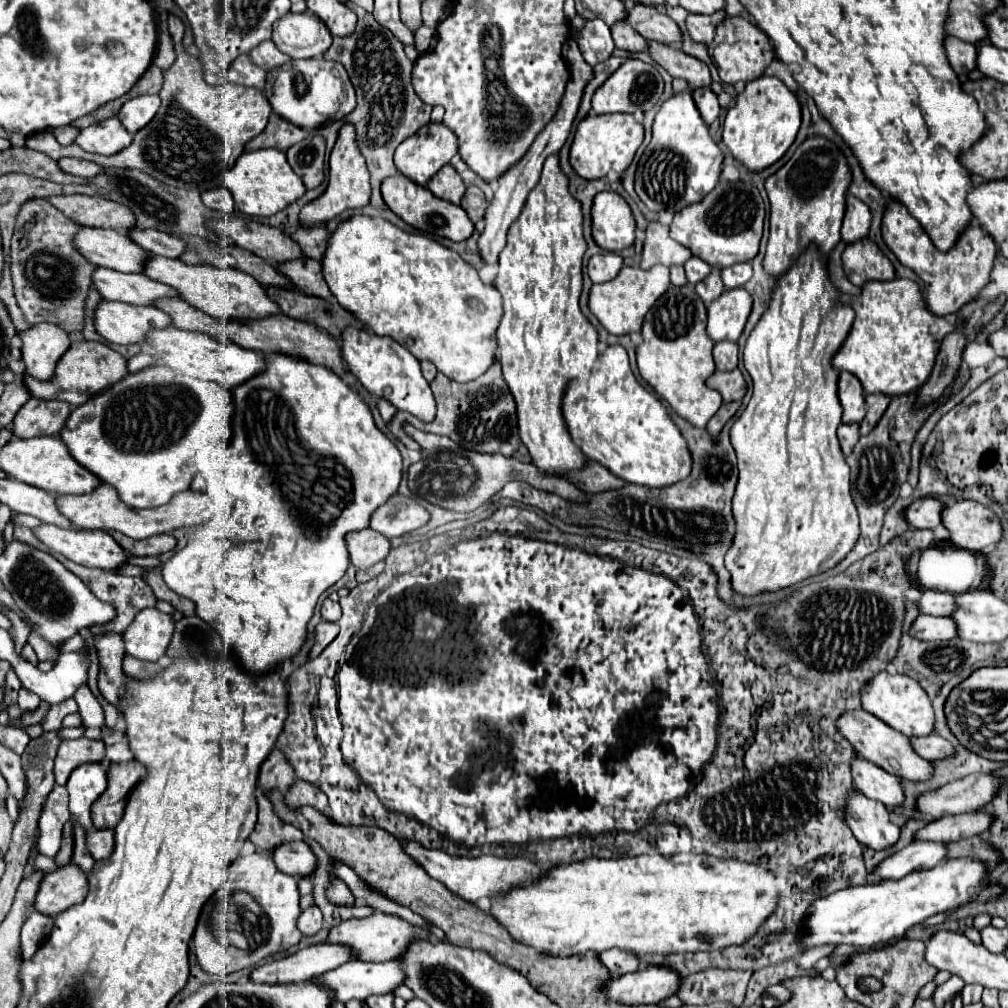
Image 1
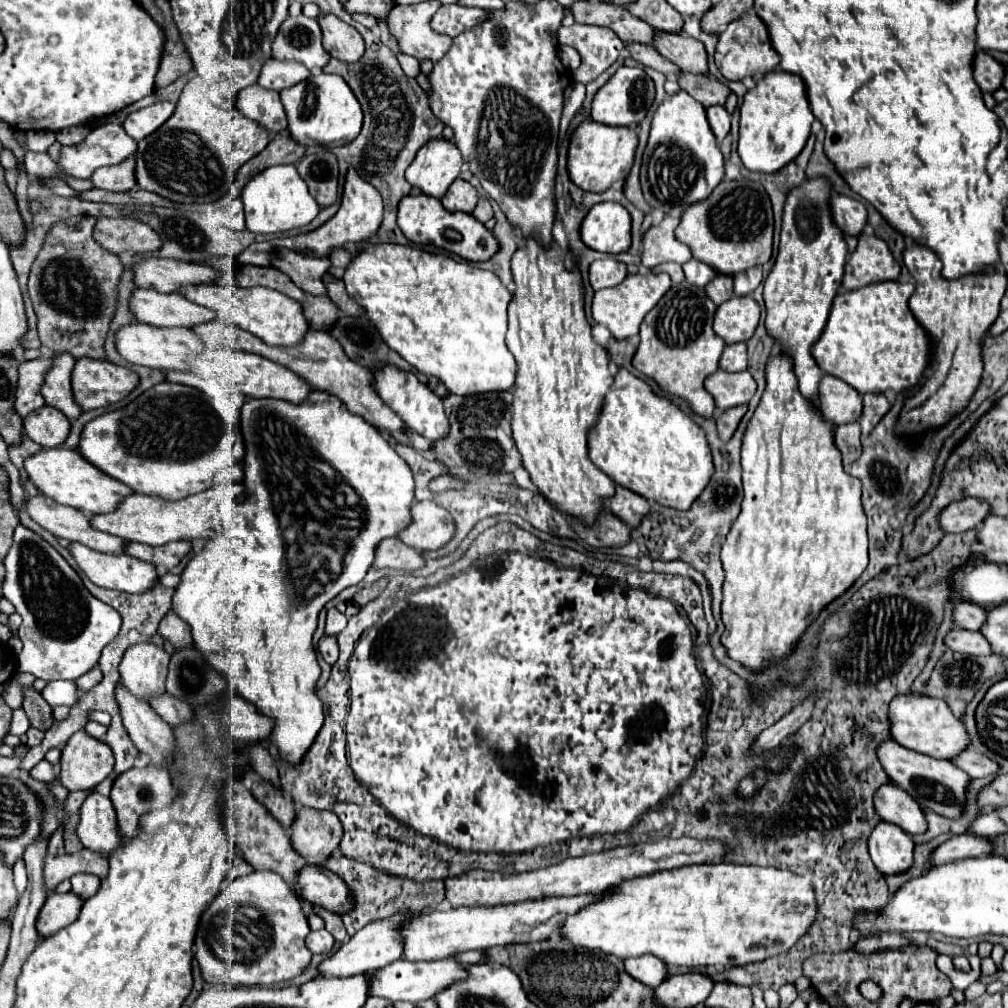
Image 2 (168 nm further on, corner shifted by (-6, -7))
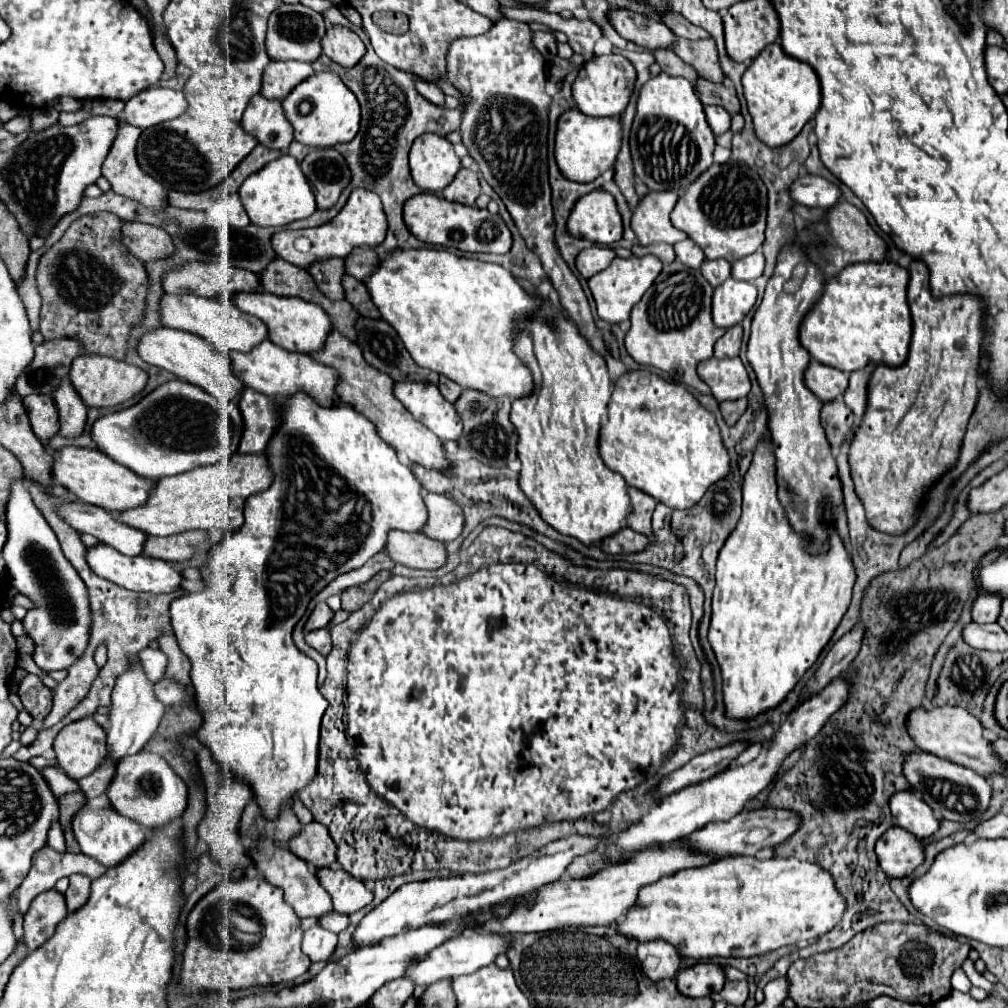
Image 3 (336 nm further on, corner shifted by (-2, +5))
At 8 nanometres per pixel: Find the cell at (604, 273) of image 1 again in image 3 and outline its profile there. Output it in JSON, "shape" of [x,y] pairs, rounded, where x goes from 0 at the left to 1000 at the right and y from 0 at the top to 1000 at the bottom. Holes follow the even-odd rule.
{"shape":[[[588,243],[584,247],[578,247],[574,253],[572,253],[572,269],[584,277],[592,271],[596,271],[598,267],[602,267],[602,263],[608,261],[610,257],[610,249],[606,245],[600,245],[600,243]]]}

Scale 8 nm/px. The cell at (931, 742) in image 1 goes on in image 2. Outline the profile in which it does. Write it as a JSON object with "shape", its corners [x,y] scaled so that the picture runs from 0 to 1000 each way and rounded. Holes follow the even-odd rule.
{"shape":[[[959,743],[955,745],[951,751],[945,753],[945,757],[955,763],[957,767],[961,767],[965,773],[969,771],[979,771],[979,769],[987,769],[991,765],[991,757],[981,753],[979,749],[975,747],[969,747],[965,743]]]}

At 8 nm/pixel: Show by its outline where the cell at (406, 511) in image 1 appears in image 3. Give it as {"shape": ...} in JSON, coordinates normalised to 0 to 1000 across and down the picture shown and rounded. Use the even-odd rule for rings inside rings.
{"shape":[[[422,489],[420,499],[424,503],[426,515],[418,523],[418,529],[432,537],[449,537],[459,525],[459,507],[457,503],[438,489]]]}

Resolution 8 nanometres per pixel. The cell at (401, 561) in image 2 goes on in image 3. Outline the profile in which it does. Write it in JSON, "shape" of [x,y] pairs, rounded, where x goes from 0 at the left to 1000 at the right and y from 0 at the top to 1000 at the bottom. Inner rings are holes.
{"shape":[[[394,525],[386,527],[382,549],[392,559],[412,564],[434,564],[443,555],[439,539],[420,533],[420,529],[404,529]]]}

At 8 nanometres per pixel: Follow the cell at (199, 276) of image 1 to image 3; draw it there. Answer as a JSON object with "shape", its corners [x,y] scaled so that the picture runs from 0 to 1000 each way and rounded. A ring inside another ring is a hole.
{"shape":[[[247,289],[247,291],[233,291],[229,299],[243,311],[253,313],[265,322],[265,334],[273,342],[285,346],[285,348],[295,348],[295,350],[309,350],[320,344],[324,330],[330,326],[328,318],[324,316],[324,311],[316,307],[316,303],[301,299],[297,295],[279,295],[273,291],[265,289]]]}

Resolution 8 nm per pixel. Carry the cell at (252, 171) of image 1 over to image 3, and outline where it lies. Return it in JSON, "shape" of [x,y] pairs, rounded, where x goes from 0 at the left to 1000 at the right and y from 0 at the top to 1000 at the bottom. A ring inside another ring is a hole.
{"shape":[[[279,154],[273,160],[267,160],[249,176],[245,176],[237,186],[237,195],[249,221],[257,225],[279,225],[289,219],[303,217],[314,207],[309,186],[299,172],[297,160],[291,154]]]}

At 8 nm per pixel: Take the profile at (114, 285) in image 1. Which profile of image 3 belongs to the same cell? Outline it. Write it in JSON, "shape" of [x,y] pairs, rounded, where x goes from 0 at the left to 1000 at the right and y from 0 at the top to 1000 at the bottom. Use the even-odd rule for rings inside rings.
{"shape":[[[162,291],[160,299],[158,299],[158,316],[164,324],[195,330],[197,334],[207,338],[219,350],[247,348],[247,346],[251,346],[251,342],[259,340],[265,334],[265,324],[255,314],[237,309],[227,297],[215,299],[215,297],[195,295],[195,293]]]}

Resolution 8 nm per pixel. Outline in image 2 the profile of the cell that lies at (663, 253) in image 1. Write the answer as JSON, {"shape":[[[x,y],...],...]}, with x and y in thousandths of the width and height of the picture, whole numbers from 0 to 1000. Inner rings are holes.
{"shape":[[[660,213],[660,217],[654,223],[648,223],[638,231],[638,263],[642,267],[662,259],[678,263],[688,255],[686,247],[680,241],[672,239],[670,235],[672,223],[674,215]]]}

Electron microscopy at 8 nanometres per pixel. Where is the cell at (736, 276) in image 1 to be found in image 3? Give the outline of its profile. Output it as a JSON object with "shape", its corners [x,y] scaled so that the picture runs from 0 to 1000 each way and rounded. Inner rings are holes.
{"shape":[[[749,249],[749,251],[745,251],[745,253],[733,257],[725,263],[725,275],[731,277],[731,279],[747,281],[757,271],[757,263],[759,263],[757,251]]]}

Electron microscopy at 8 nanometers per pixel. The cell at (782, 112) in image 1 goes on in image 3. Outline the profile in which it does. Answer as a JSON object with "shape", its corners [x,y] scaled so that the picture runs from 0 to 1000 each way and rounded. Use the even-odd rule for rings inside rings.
{"shape":[[[765,45],[753,53],[737,74],[737,94],[743,114],[747,118],[747,130],[761,146],[777,146],[785,142],[797,124],[809,114],[814,102],[811,72],[791,59],[777,53],[773,45]]]}

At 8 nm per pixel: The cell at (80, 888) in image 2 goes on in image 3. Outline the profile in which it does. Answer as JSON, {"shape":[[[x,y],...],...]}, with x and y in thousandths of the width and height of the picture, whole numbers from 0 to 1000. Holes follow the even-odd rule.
{"shape":[[[70,868],[68,870],[68,882],[64,884],[64,892],[66,892],[66,902],[68,904],[74,904],[78,902],[86,892],[88,892],[88,878],[90,878],[90,872],[86,868]]]}

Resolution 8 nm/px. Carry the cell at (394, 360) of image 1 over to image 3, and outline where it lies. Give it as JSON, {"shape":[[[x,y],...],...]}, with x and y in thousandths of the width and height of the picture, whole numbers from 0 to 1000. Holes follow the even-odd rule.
{"shape":[[[394,378],[390,384],[392,394],[408,408],[408,412],[426,424],[436,436],[453,436],[459,422],[445,400],[432,382]]]}

